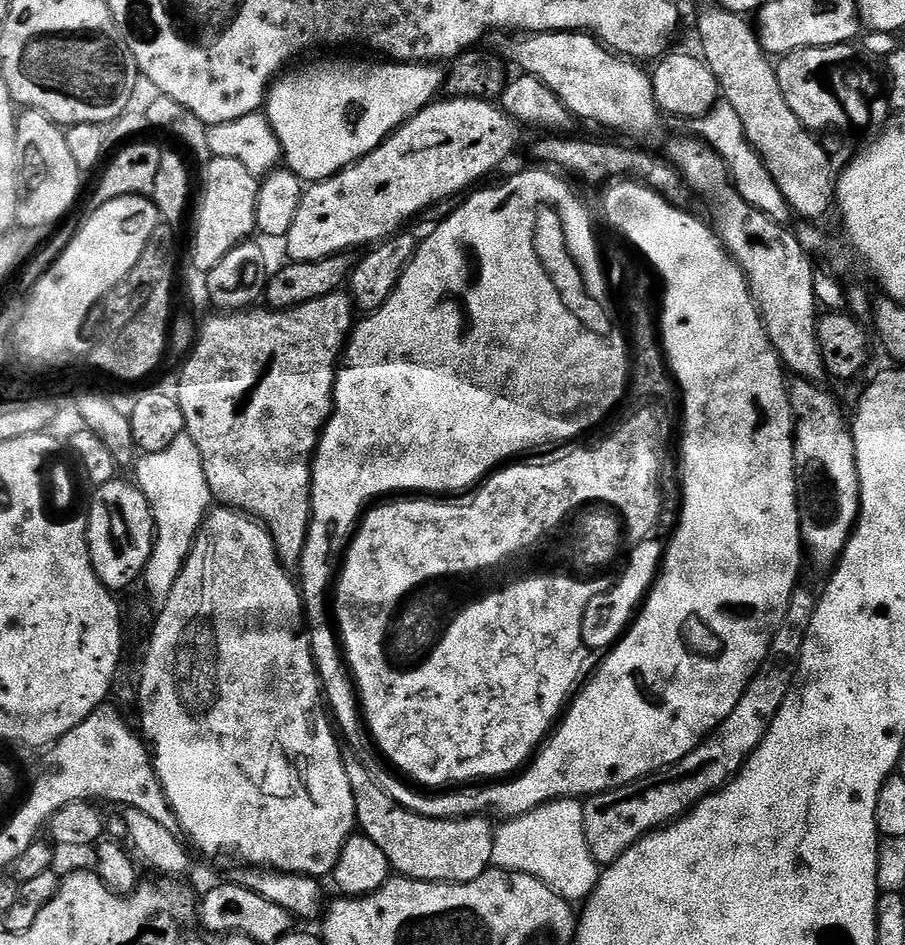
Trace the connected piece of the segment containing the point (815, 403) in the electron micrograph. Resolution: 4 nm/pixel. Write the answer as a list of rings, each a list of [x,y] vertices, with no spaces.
[[[793,379],[790,384],[790,399],[792,402],[792,414],[794,417],[794,466],[796,467],[796,501],[800,511],[800,539],[806,549],[806,556],[809,561],[813,560],[820,568],[831,569],[844,552],[844,544],[852,536],[852,530],[856,526],[856,520],[860,516],[860,483],[858,482],[858,466],[856,465],[856,451],[852,441],[852,429],[849,417],[844,417],[840,404],[828,392],[820,389],[819,383],[810,380]]]

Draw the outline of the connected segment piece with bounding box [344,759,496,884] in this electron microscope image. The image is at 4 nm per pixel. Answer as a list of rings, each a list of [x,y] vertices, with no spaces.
[[[349,759],[344,769],[354,790],[354,806],[359,831],[386,854],[393,873],[410,880],[425,880],[431,884],[465,884],[474,882],[493,867],[492,855],[496,834],[493,821],[482,816],[465,816],[458,820],[439,820],[403,808],[359,764]]]

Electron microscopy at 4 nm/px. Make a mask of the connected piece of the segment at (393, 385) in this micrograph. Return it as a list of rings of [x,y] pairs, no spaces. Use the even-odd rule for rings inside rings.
[[[544,166],[532,167],[536,168],[520,172],[493,188],[481,187],[476,190],[481,192],[473,191],[461,208],[453,207],[449,216],[439,221],[435,225],[437,228],[425,240],[419,241],[414,258],[400,276],[398,286],[394,286],[394,294],[386,298],[380,309],[353,327],[336,369],[332,416],[320,434],[310,461],[312,520],[308,524],[308,537],[298,565],[301,589],[306,586],[306,580],[312,580],[312,586],[320,588],[320,572],[328,570],[322,566],[328,566],[324,562],[324,550],[330,536],[351,537],[365,511],[367,500],[384,496],[387,492],[436,494],[432,492],[460,492],[471,484],[479,485],[493,470],[519,457],[516,456],[519,452],[544,448],[547,444],[559,445],[572,436],[572,432],[580,432],[584,424],[592,424],[592,420],[596,420],[596,416],[600,416],[600,412],[616,400],[618,389],[624,385],[624,344],[621,344],[614,330],[614,304],[604,282],[604,271],[594,258],[594,242],[598,239],[598,232],[592,229],[587,206],[572,193],[571,186],[567,184],[569,181],[563,175]]]

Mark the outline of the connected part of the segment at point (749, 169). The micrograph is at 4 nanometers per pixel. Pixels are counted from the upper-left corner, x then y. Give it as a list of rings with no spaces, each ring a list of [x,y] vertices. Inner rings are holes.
[[[719,99],[713,109],[701,118],[689,119],[686,126],[687,131],[699,139],[707,141],[727,164],[729,175],[734,177],[733,184],[736,192],[740,193],[743,200],[752,208],[764,212],[768,217],[778,224],[787,225],[789,219],[793,219],[792,208],[784,199],[778,184],[774,182],[773,176],[765,166],[765,162],[758,155],[757,150],[749,142],[745,127],[742,126],[742,118],[738,110],[734,108],[729,100]],[[744,164],[744,169],[740,168]]]

